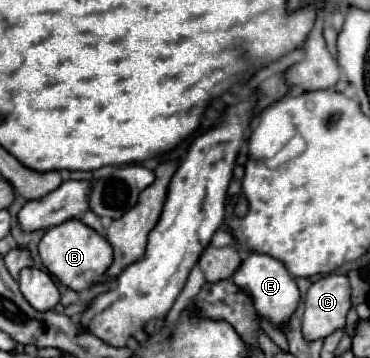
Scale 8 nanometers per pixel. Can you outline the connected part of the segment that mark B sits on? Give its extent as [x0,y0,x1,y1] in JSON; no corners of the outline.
[39,219,113,291]

